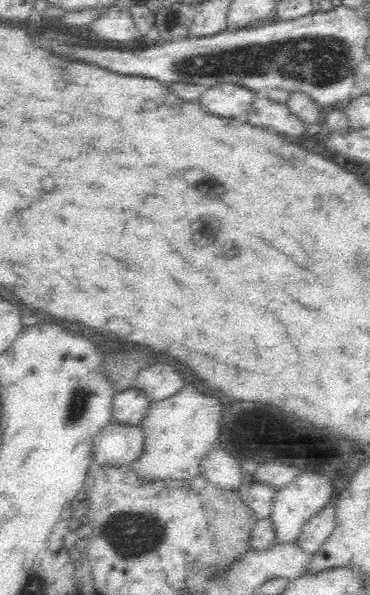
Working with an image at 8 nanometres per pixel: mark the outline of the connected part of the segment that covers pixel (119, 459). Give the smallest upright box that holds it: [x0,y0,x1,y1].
[91,422,143,466]

